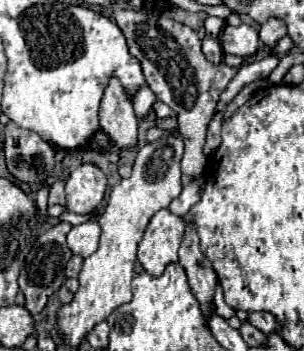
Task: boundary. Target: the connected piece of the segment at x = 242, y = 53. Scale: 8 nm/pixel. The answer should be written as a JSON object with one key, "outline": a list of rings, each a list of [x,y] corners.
{"outline":[[[241,24],[237,28],[225,26],[219,36],[219,42],[225,54],[233,54],[239,58],[249,58],[259,50],[257,30],[247,24]]]}

